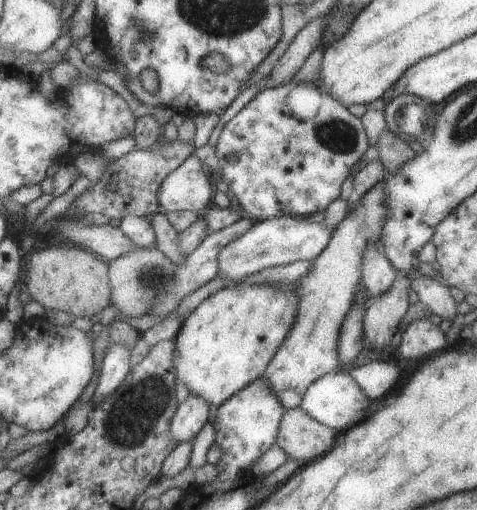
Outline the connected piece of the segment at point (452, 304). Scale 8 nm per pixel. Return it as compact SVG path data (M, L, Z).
M432 277L411 281L411 287L416 290L419 301L428 306L432 314L438 314L443 321L455 320L455 316L459 314L458 302L453 298L449 287L445 287Z

